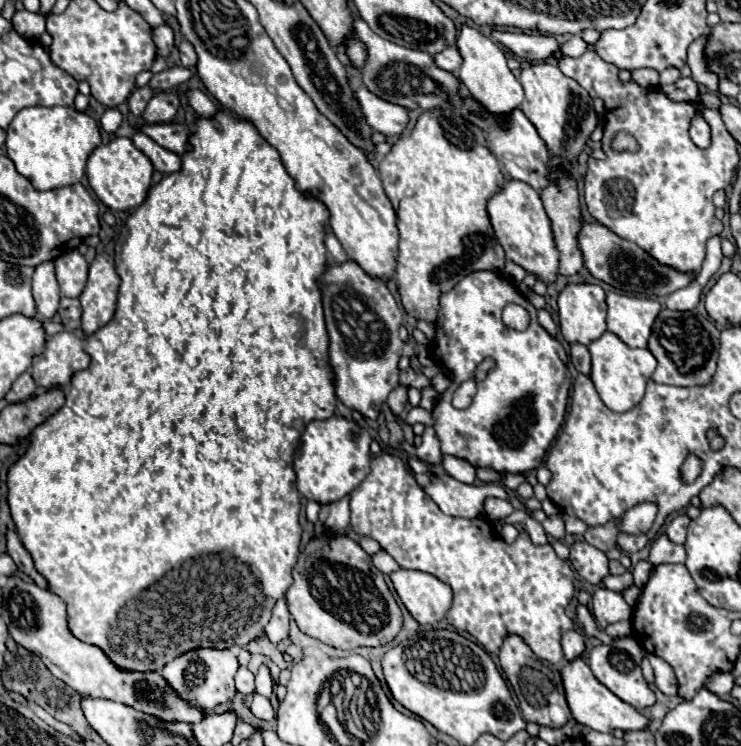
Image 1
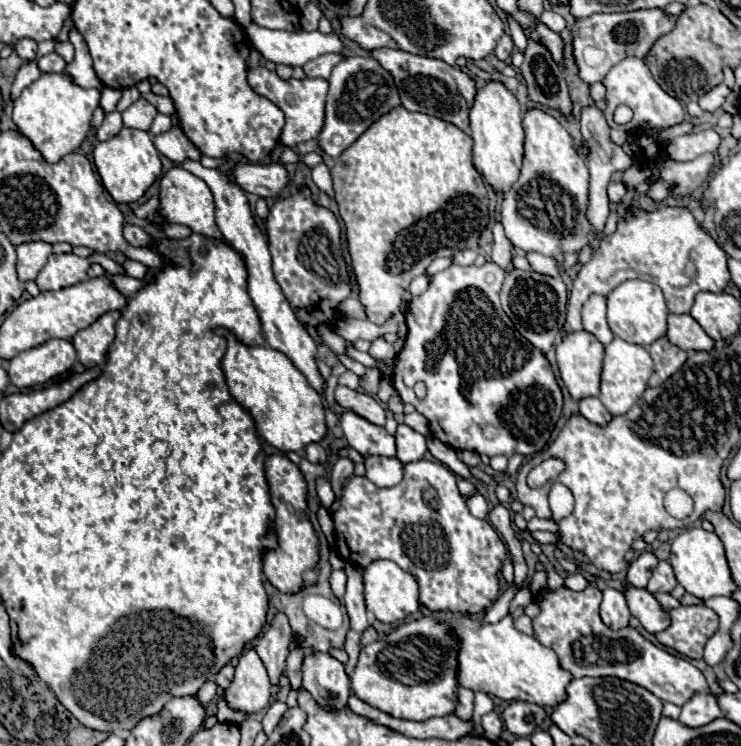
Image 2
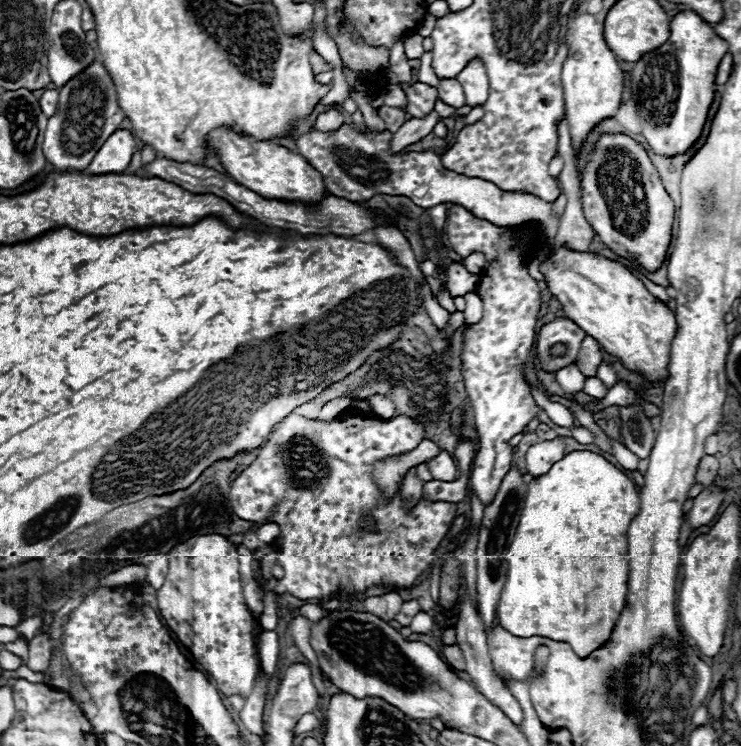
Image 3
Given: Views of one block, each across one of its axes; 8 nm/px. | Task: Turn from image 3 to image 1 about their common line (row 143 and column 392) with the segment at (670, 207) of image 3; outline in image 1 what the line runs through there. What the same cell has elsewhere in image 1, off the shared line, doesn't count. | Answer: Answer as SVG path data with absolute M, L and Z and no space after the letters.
M322 530L312 536L292 576L294 584L286 592L292 618L304 634L332 648L354 650L358 646L380 646L390 642L402 628L402 612L382 572L374 568L370 554L366 554L348 534Z

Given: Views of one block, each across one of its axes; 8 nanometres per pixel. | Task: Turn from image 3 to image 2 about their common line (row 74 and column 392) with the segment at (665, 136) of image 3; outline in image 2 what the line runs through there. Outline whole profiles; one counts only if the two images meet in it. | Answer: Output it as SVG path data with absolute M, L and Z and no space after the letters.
M422 616L418 620L406 622L392 632L392 640L374 642L368 648L360 650L358 664L354 668L354 674L350 676L352 692L360 700L368 702L370 706L394 718L424 722L434 716L448 716L454 712L458 698L458 678L456 678L458 652L460 652L460 642L452 638L452 624L440 622L434 616Z

